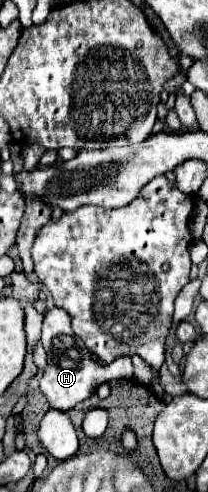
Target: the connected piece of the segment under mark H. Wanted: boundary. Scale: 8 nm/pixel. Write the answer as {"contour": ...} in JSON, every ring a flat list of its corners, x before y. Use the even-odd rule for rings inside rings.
{"contour":[[58,307,48,309,44,315,42,345,48,353,48,365,46,365,46,373,40,377,40,389,48,399,50,407,58,411,70,411,76,407,76,403,88,399,92,395,94,381,104,383,110,379,130,379,134,375,134,365,130,357,118,357,110,365,100,365,98,361,94,361,86,351,86,345,74,335,68,313]]}

